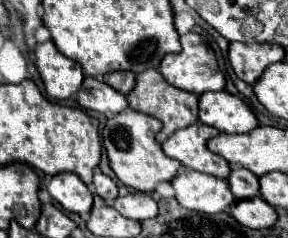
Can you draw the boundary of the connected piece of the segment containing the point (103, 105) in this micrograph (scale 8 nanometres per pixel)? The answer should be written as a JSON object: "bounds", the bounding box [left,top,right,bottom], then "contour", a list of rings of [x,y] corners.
{"bounds":[76,79,128,117],"contour":[[[84,79],[82,87],[76,93],[76,101],[82,109],[98,111],[106,117],[112,117],[128,107],[128,101],[118,91],[112,91],[104,81],[98,79]]]}

